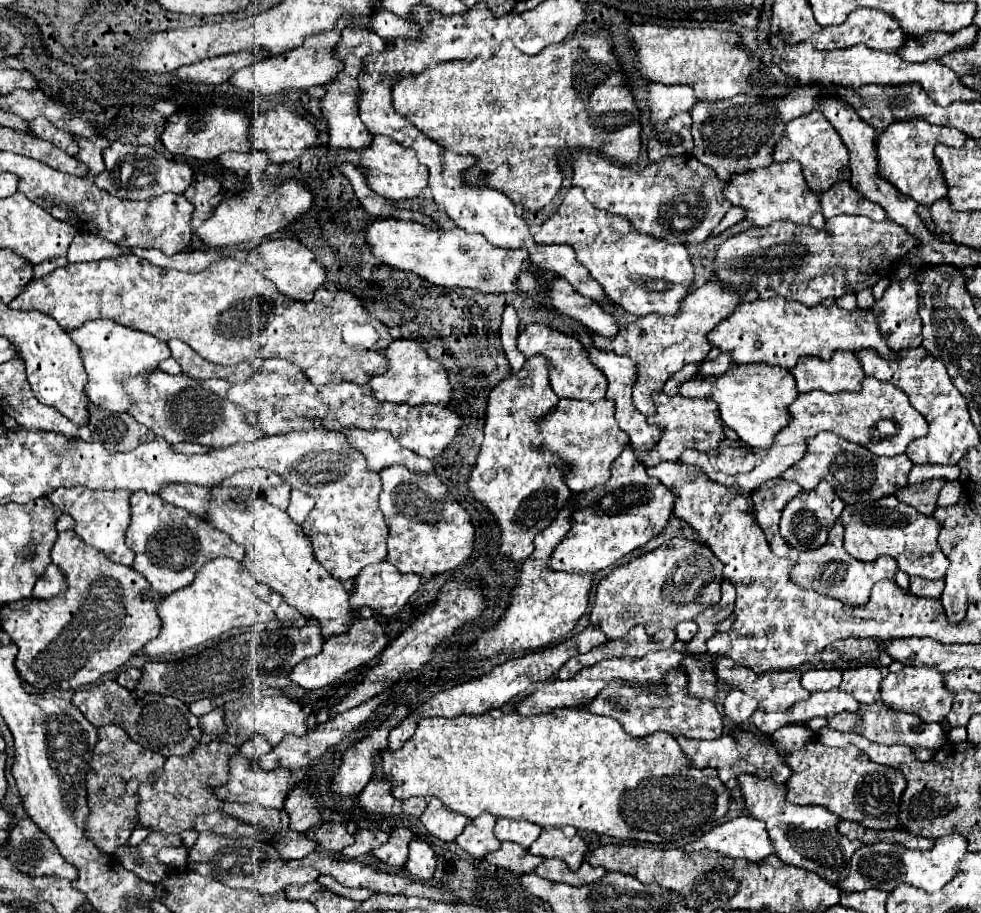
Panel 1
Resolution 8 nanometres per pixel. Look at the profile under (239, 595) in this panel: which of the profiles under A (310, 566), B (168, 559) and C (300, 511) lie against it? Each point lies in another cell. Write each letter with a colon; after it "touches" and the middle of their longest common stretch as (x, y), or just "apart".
A: touches (249, 571)
B: touches (199, 572)
C: apart

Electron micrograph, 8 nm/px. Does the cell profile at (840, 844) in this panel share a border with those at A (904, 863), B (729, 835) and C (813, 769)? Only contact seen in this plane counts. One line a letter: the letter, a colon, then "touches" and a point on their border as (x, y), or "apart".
A: touches (848, 865)
B: touches (765, 829)
C: touches (809, 804)

